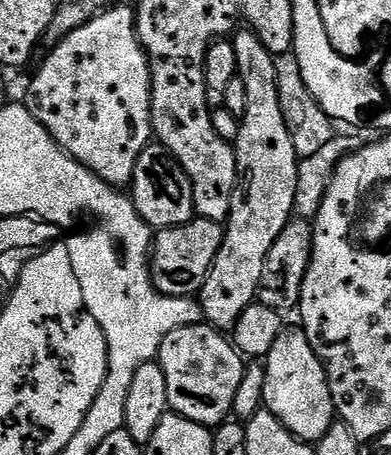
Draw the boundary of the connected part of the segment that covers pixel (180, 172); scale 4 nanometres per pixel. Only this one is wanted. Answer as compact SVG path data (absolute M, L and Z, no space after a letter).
M157 141L151 142L144 153L140 153L140 161L136 161L132 198L140 217L151 229L182 227L195 218L192 181L176 156Z

